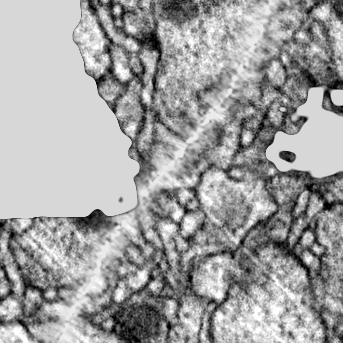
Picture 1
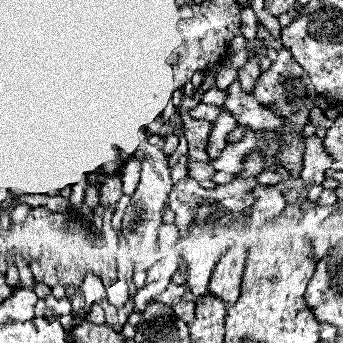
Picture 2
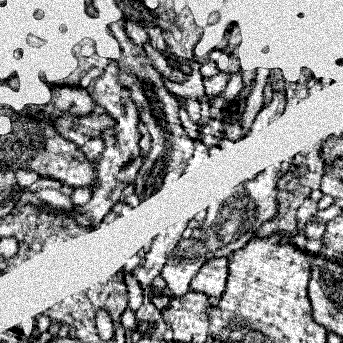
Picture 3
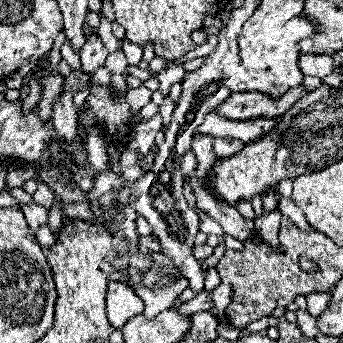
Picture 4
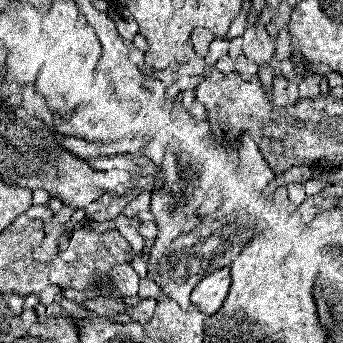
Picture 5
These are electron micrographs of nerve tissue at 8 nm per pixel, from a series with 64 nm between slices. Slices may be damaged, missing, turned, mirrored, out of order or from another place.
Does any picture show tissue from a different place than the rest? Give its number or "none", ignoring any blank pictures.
none

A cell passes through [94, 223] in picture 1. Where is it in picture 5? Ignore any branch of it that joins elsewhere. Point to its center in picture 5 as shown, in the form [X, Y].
[5, 262]

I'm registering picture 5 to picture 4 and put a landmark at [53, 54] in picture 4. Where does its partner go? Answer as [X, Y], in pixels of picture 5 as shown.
[298, 54]

